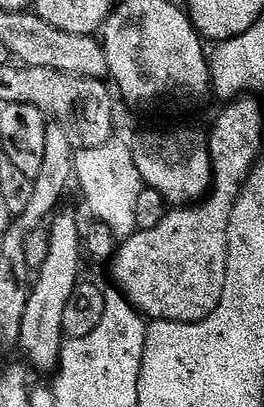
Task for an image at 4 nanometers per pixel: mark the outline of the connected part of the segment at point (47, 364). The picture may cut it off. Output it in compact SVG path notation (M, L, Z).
M61 213L49 222L48 259L44 259L44 263L36 271L36 280L30 290L28 307L24 307L24 323L20 327L17 340L17 344L22 345L23 351L26 352L25 360L47 375L53 374L58 368L64 344L64 306L68 304L68 298L71 297L74 288L80 284L78 268L81 267L82 261L84 262L82 236L78 234L79 218L74 218L70 213Z

